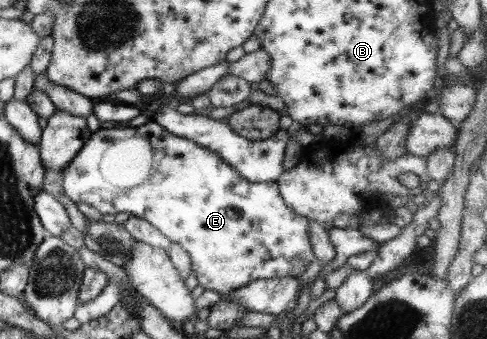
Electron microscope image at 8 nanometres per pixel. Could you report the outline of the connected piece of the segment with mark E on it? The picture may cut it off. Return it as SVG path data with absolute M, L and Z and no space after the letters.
M139 120L126 128L102 125L87 138L61 175L62 193L71 201L87 203L102 215L130 213L152 225L170 243L181 246L188 253L197 283L220 295L251 280L290 275L293 258L301 258L304 269L314 258L307 231L309 219L293 213L283 203L275 182L245 181L211 150L171 135L150 120Z

